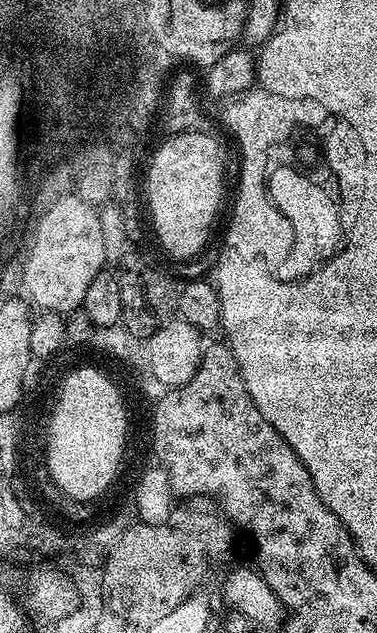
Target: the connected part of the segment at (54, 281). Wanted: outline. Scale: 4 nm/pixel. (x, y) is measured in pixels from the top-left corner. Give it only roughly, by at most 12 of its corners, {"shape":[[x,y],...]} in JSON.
{"shape":[[98,208],[46,215],[26,276],[35,308],[66,316],[99,274]]}

